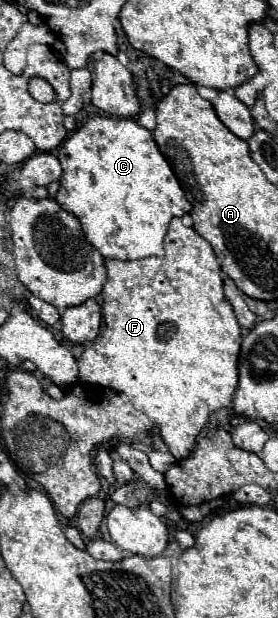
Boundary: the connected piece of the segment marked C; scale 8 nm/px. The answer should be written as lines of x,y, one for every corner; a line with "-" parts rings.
92,118
84,128
72,132
66,138
66,142
62,144
62,156
58,150
58,160
64,168
64,174
60,178
62,186
56,194
56,200
66,210
78,216
88,242
98,248
104,258
136,260
146,256
162,256
162,242
166,236
168,222
174,216
184,216
192,212
192,204
184,198
170,164
160,154
158,144
154,142
154,134
132,118

